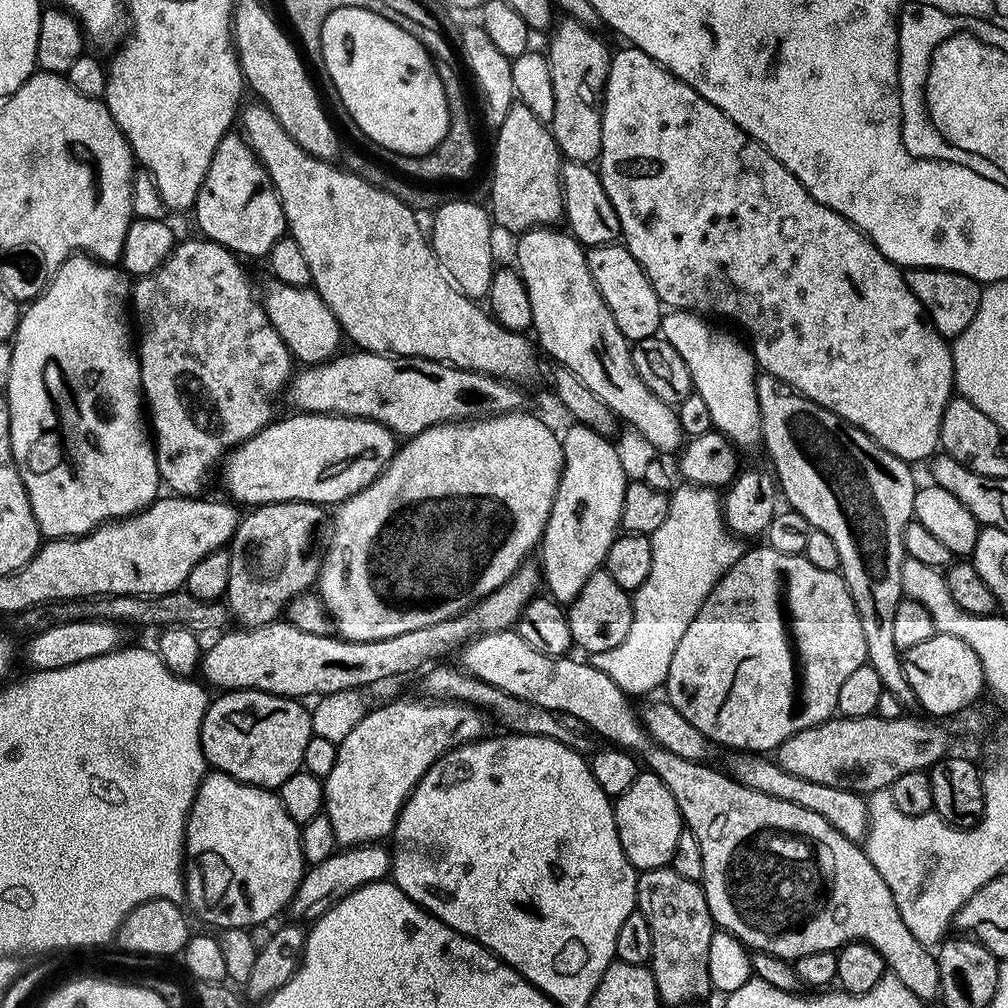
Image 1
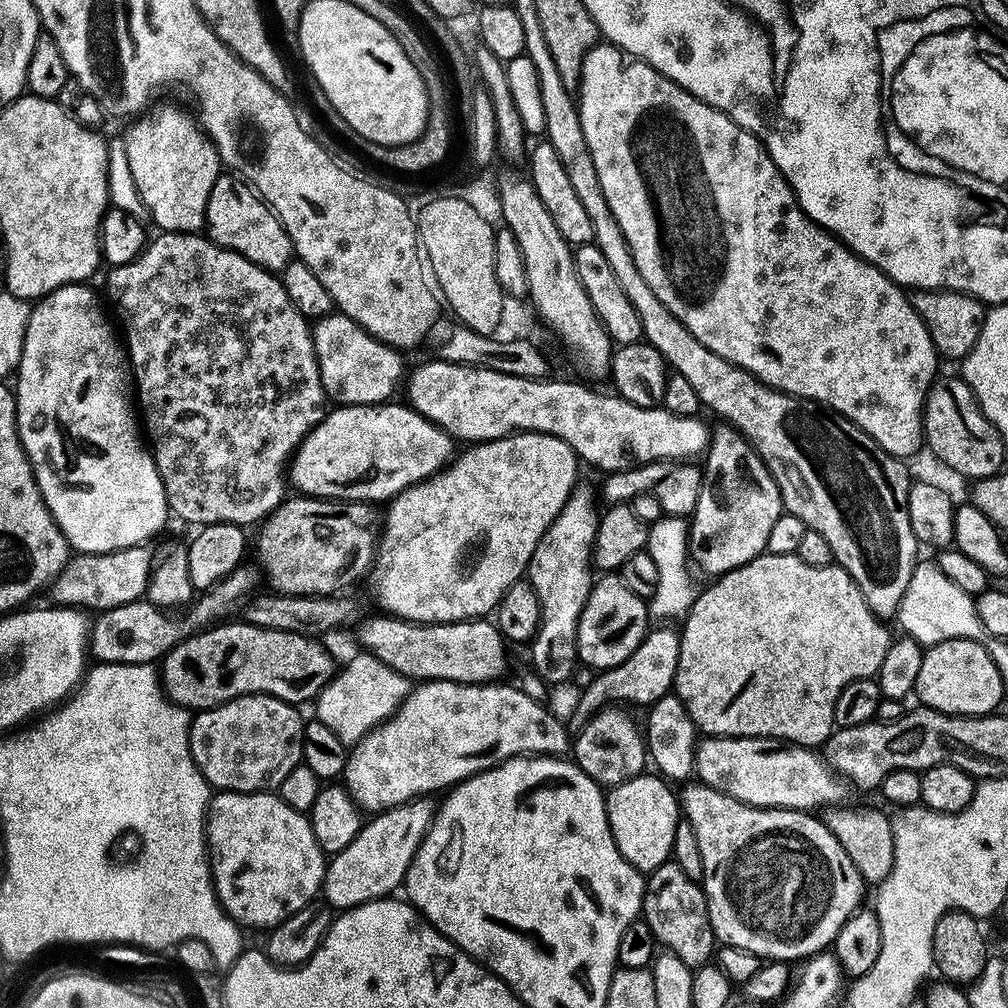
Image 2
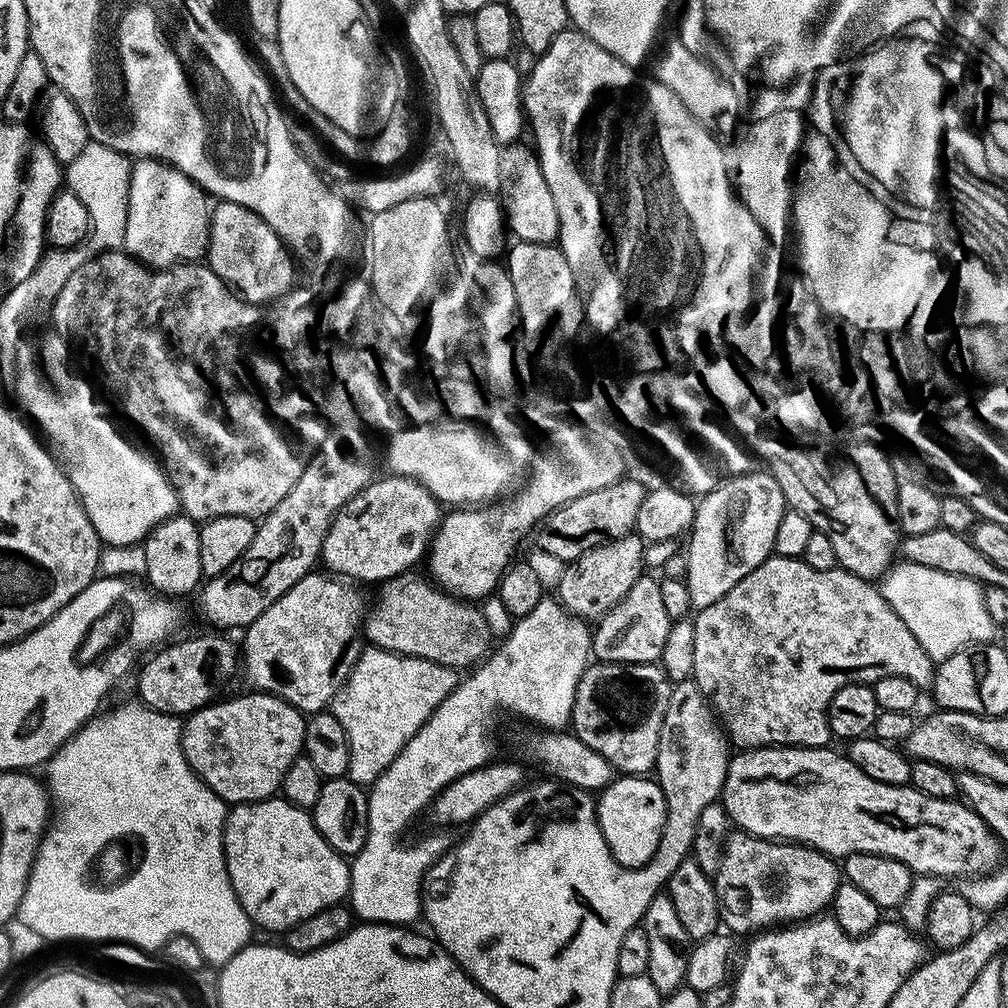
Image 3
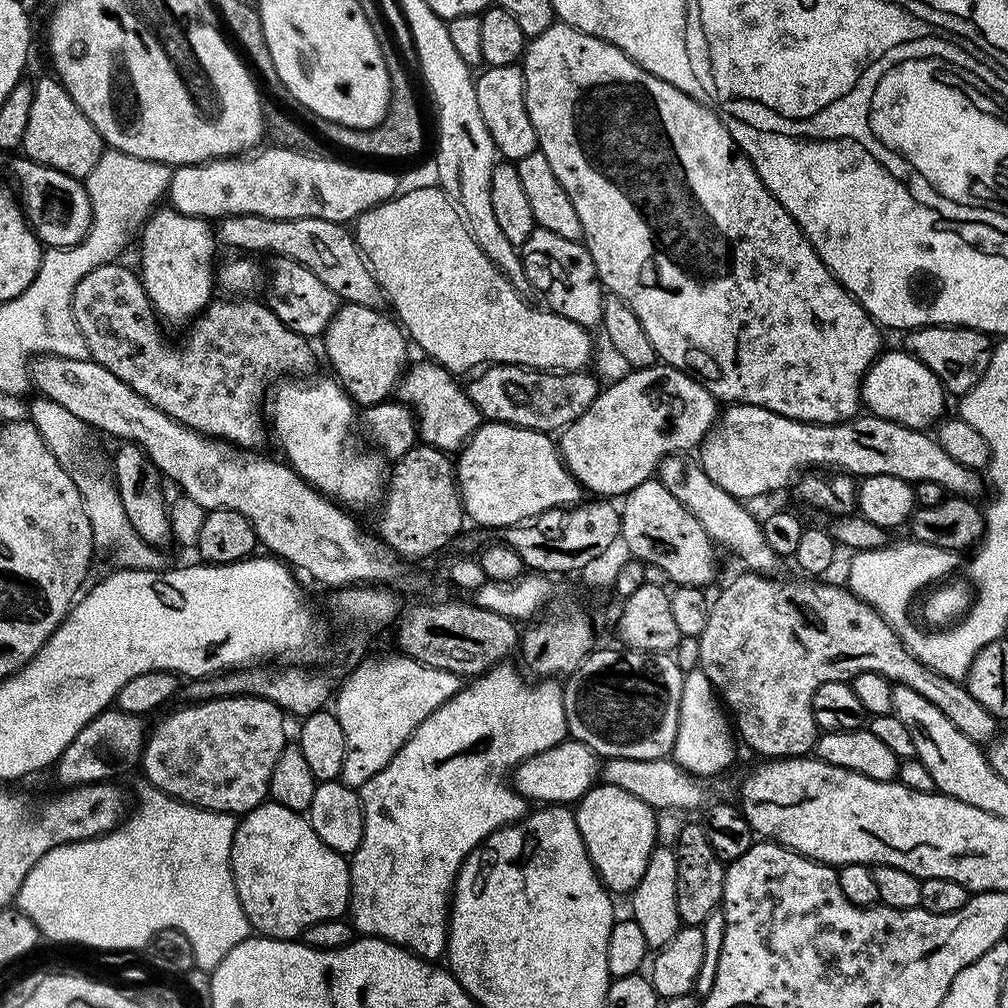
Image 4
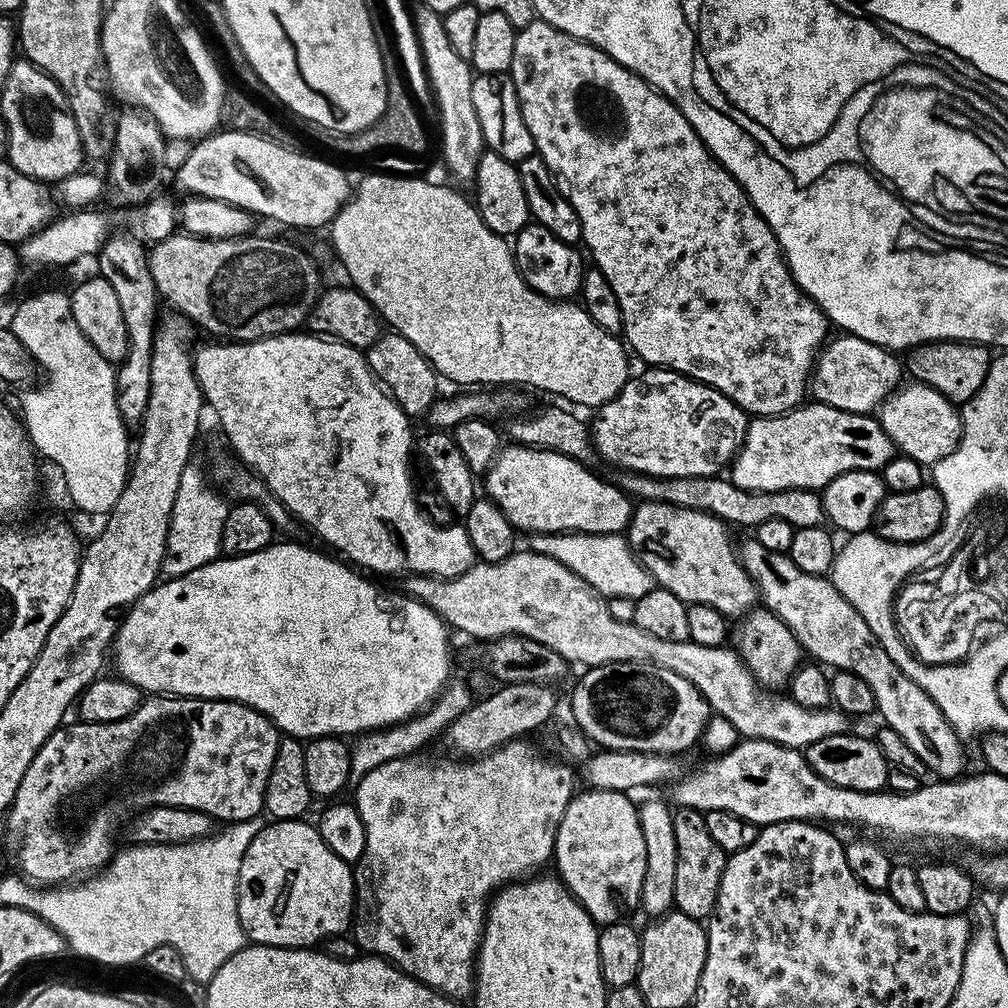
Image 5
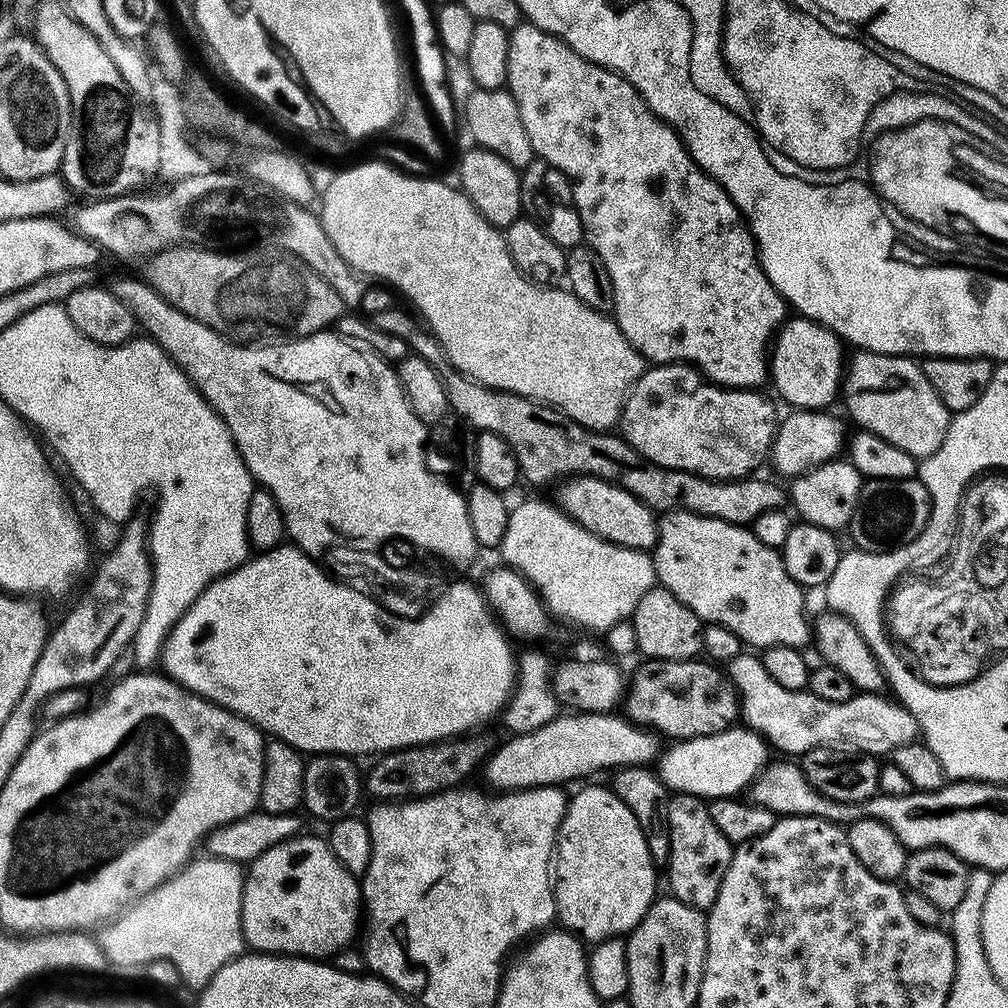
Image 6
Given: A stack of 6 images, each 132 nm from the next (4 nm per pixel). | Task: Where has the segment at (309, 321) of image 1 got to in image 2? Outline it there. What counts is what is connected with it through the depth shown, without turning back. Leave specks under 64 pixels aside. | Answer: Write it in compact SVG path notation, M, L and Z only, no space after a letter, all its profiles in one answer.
M329 314L319 317L311 325L312 341L320 367L320 377L324 387L324 395L337 405L346 404L382 404L393 399L396 387L401 387L406 376L404 360L397 349L391 348L381 340L375 340L362 326L355 324L350 317L343 314Z

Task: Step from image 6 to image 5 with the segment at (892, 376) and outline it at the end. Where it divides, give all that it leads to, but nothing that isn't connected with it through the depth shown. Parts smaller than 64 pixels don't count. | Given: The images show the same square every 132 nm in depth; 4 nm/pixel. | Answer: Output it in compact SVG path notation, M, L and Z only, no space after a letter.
M915 382L901 383L880 403L878 419L882 430L903 455L917 460L922 466L937 464L960 444L962 416L957 405L947 400L938 390Z

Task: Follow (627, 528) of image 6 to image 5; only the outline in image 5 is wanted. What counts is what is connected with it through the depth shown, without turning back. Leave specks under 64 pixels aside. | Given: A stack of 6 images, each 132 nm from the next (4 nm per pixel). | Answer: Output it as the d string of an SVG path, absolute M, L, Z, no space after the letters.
M515 442L501 447L496 461L483 473L482 488L487 499L494 501L506 514L506 518L521 533L592 533L610 535L623 533L632 521L633 501L611 479L603 480L588 469L587 463L570 458L566 454L551 452L545 448L528 448Z

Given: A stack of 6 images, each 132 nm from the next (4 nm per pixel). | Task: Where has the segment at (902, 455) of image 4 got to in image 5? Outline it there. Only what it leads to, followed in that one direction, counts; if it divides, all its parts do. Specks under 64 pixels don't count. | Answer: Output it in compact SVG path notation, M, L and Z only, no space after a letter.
M813 401L782 415L753 417L748 423L744 444L730 466L730 479L740 489L755 492L772 493L786 489L821 491L834 478L838 478L838 474L854 470L882 470L897 452L896 445L882 430L875 415L838 410L829 404Z

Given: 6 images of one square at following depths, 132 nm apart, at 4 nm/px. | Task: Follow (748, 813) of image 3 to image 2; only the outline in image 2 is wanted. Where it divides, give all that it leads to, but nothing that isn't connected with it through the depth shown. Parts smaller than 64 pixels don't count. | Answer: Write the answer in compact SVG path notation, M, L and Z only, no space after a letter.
M704 736L696 745L695 775L699 783L752 808L789 808L799 812L824 810L839 805L846 789L845 781L829 768L819 751L758 736Z

